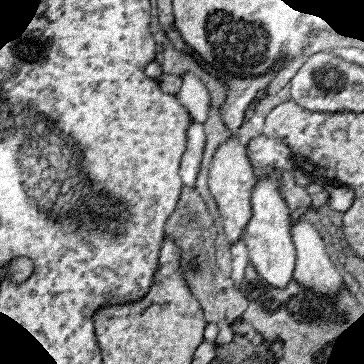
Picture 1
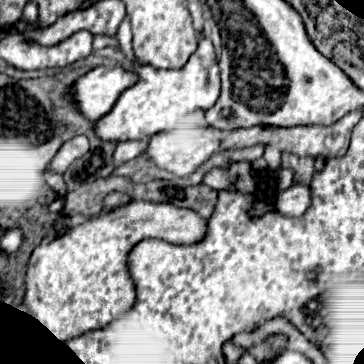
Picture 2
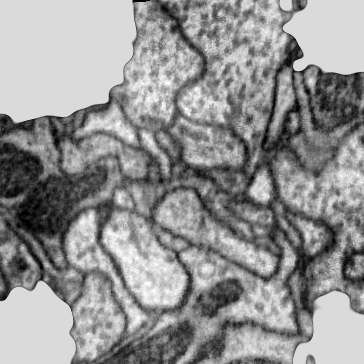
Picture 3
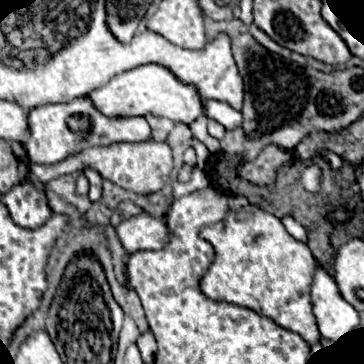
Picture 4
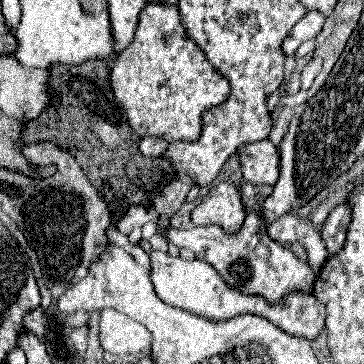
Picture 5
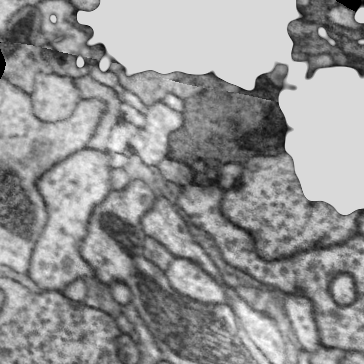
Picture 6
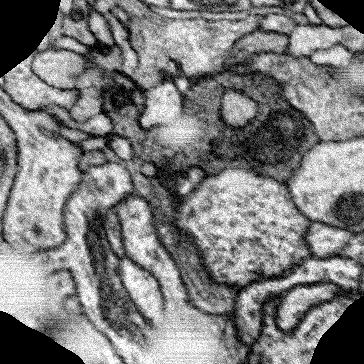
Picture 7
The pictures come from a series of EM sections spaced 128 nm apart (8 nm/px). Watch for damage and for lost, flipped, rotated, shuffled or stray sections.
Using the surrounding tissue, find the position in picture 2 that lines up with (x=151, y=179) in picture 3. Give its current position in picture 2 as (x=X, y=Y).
(x=152, y=171)

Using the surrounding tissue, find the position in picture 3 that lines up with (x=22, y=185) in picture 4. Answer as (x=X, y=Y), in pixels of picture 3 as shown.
(x=323, y=258)

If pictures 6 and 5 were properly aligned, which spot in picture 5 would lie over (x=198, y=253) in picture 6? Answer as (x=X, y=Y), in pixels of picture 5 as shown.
(x=248, y=166)

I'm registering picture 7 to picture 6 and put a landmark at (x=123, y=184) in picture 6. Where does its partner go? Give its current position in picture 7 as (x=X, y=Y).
(x=108, y=159)

